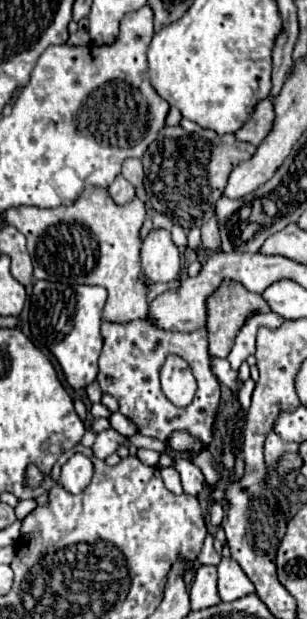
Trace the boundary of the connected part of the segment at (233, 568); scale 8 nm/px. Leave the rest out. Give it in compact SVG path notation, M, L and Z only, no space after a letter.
M221 558L219 562L219 596L223 602L239 600L247 594L253 594L255 586L245 576L241 566L231 558Z

